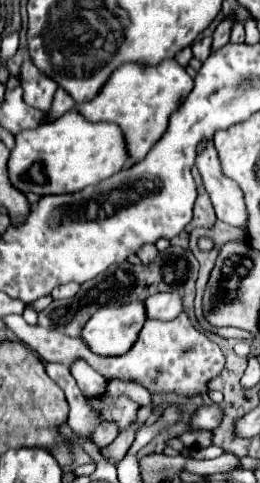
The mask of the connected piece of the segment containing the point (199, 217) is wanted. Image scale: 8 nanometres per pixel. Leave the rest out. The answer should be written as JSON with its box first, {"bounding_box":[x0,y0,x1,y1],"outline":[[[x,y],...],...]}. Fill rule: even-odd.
{"bounding_box":[185,167,217,233],"outline":[[[196,167],[192,169],[192,175],[194,175],[194,181],[196,181],[198,195],[193,207],[193,218],[185,228],[188,233],[197,227],[210,228],[217,220],[213,205],[209,195],[202,187],[202,179],[200,179]]]}

